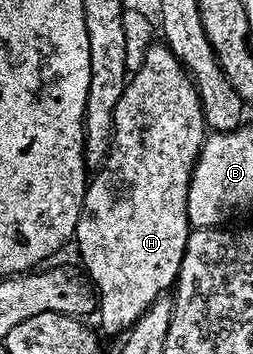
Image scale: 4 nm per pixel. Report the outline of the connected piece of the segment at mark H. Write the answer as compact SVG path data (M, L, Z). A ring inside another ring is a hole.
M153 42L142 61L141 68L131 72L130 81L125 82L124 92L118 101L118 109L114 109L114 129L112 130L112 148L108 158L104 160L102 166L95 172L88 184L88 192L84 195L84 208L80 211L78 225L74 236L74 244L80 250L79 262L86 272L93 288L98 292L98 316L100 323L109 331L116 335L127 332L154 305L154 301L161 298L165 293L173 290L176 278L180 275L182 257L186 253L186 241L190 234L190 224L188 222L188 190L192 180L192 171L196 167L196 158L200 156L200 148L204 146L206 138L206 124L200 98L196 92L196 86L192 84L192 76L185 71L184 67L174 57L174 53L163 42Z

